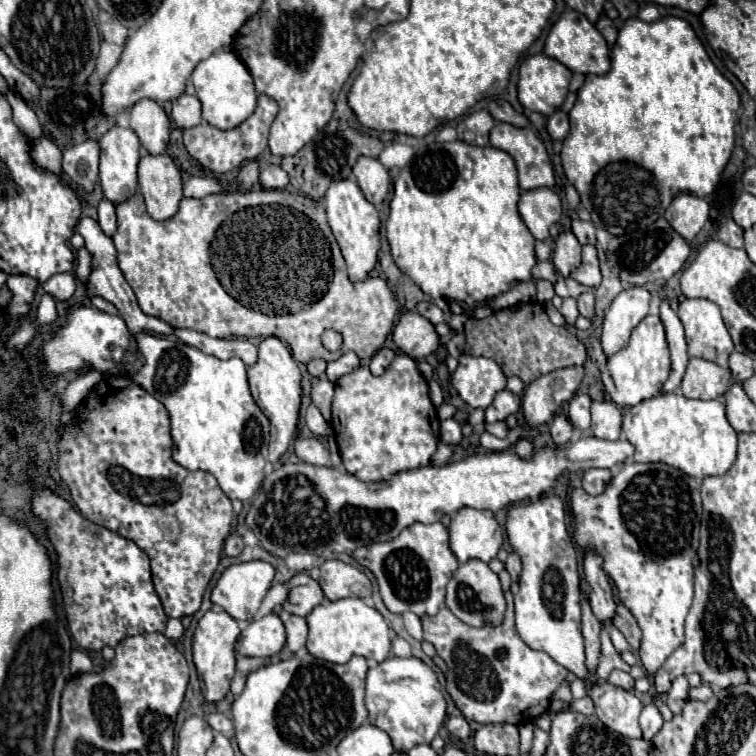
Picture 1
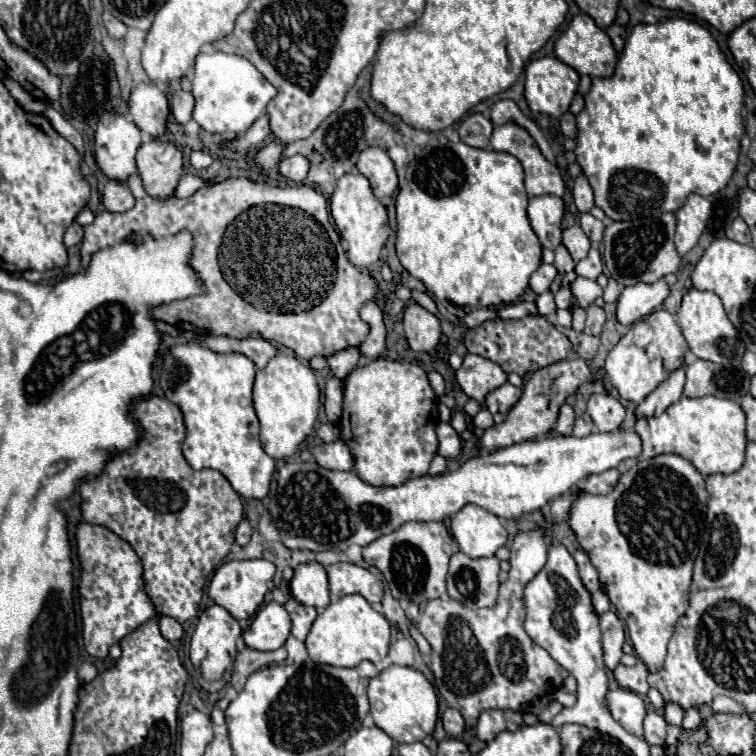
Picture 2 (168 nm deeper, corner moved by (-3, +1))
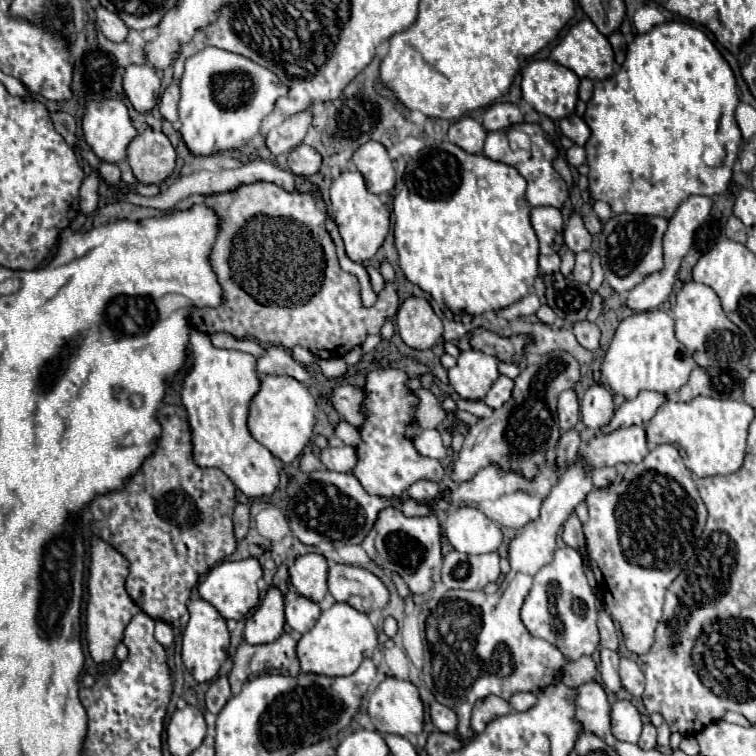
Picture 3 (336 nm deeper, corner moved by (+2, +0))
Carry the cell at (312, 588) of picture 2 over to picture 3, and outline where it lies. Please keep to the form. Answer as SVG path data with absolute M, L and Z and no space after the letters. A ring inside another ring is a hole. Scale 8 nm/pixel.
M305 554L289 566L289 586L299 596L321 602L327 594L327 560L321 554Z

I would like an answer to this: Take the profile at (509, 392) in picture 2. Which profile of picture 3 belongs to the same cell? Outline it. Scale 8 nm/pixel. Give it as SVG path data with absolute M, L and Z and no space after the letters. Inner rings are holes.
M499 376L497 382L487 392L487 396L483 398L483 402L493 410L501 408L511 398L511 390L513 390L513 380L509 380L507 376Z

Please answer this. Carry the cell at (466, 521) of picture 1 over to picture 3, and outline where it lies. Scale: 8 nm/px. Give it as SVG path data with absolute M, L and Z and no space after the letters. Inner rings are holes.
M459 508L449 514L445 536L457 552L489 554L501 546L501 528L477 508Z

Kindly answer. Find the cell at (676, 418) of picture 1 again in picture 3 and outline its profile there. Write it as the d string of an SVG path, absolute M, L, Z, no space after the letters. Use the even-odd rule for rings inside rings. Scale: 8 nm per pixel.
M697 396L691 402L665 400L657 414L647 424L649 444L671 444L679 450L685 464L699 478L703 476L727 476L735 474L743 466L747 428L755 416L755 410L737 400L715 400Z

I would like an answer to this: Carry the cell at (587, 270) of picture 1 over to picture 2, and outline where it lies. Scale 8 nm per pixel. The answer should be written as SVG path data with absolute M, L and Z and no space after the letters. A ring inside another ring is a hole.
M596 247L590 249L590 253L588 253L586 259L582 259L582 261L576 263L576 273L580 277L586 277L586 279L596 279L602 273L602 257L600 257L600 253L598 253Z

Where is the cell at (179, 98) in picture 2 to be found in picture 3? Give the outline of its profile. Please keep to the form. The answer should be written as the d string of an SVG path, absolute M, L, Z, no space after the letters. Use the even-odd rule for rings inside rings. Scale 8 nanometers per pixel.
M169 84L165 88L165 92L161 94L161 100L159 100L159 112L161 112L161 116L167 122L177 122L179 120L179 112L177 112L179 100L181 100L179 86L177 84Z

